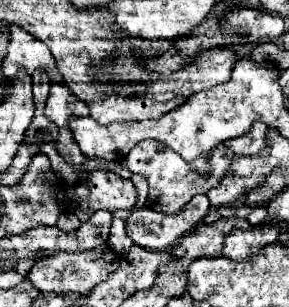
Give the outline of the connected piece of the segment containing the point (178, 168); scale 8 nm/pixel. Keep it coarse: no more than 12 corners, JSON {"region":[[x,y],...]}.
{"region":[[139,142],[127,168],[149,182],[147,206],[177,214],[217,186],[233,152],[211,150],[199,178],[161,142]]}

